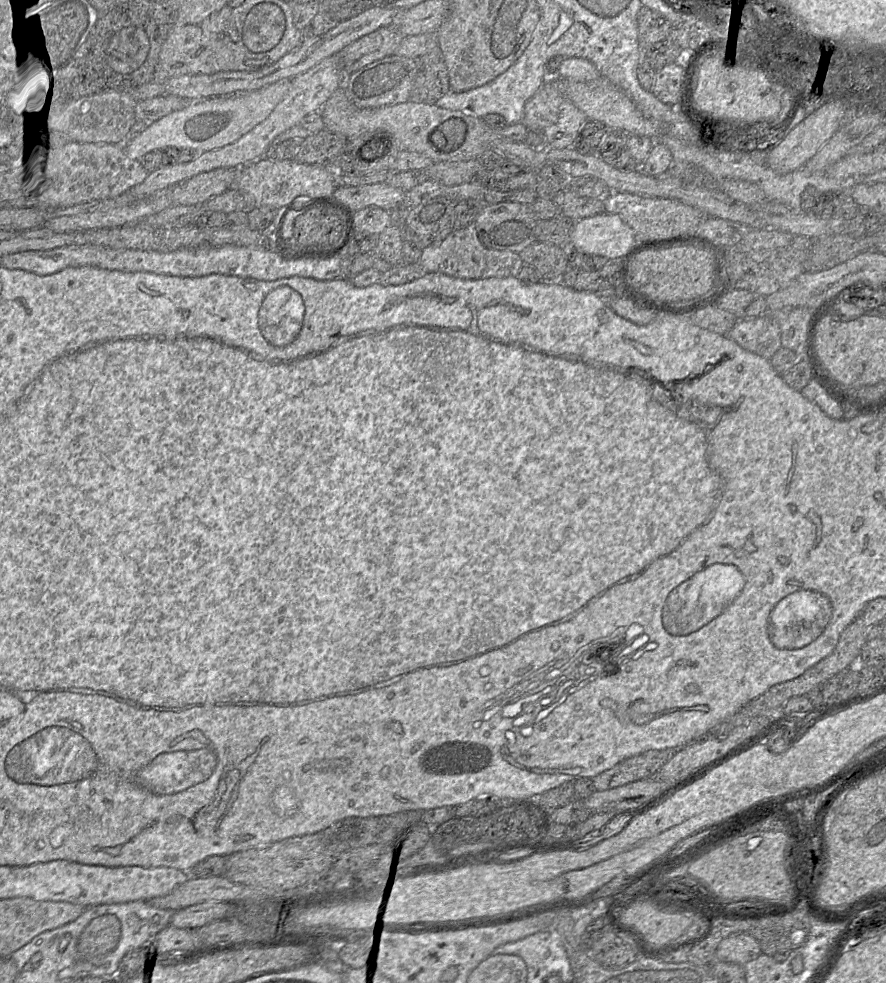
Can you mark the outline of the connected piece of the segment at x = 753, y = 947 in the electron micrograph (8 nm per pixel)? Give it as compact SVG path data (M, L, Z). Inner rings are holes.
M733 933L723 939L715 952L717 961L744 965L762 954L758 941L744 933Z

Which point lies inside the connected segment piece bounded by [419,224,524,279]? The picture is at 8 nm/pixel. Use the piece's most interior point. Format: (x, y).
(461, 254)

